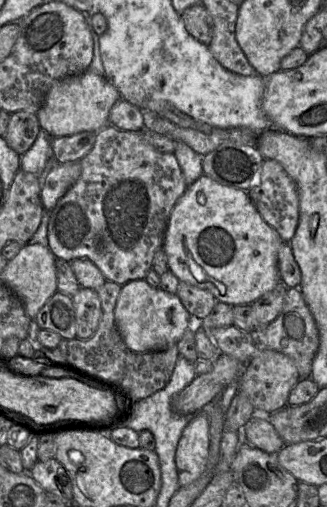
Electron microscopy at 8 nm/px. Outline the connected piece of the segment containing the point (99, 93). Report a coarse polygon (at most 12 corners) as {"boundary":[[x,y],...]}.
{"boundary":[[86,70],[54,82],[37,112],[52,138],[97,133],[120,99]]}

